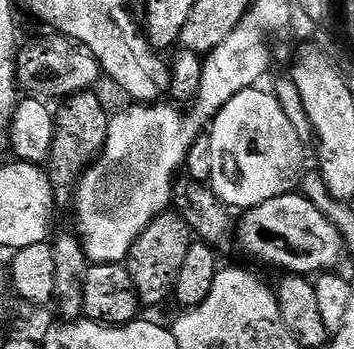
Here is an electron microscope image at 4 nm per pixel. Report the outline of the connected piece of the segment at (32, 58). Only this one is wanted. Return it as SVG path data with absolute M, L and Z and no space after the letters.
M51 35L52 37L40 37L37 41L32 41L23 46L18 55L18 63L16 64L16 80L21 90L27 91L32 95L39 95L41 98L60 97L59 99L67 99L73 93L83 93L92 91L97 88L96 84L102 81L100 64L98 59L94 59L94 51L90 51L90 47L86 47L86 43L78 43L74 39L63 35Z

